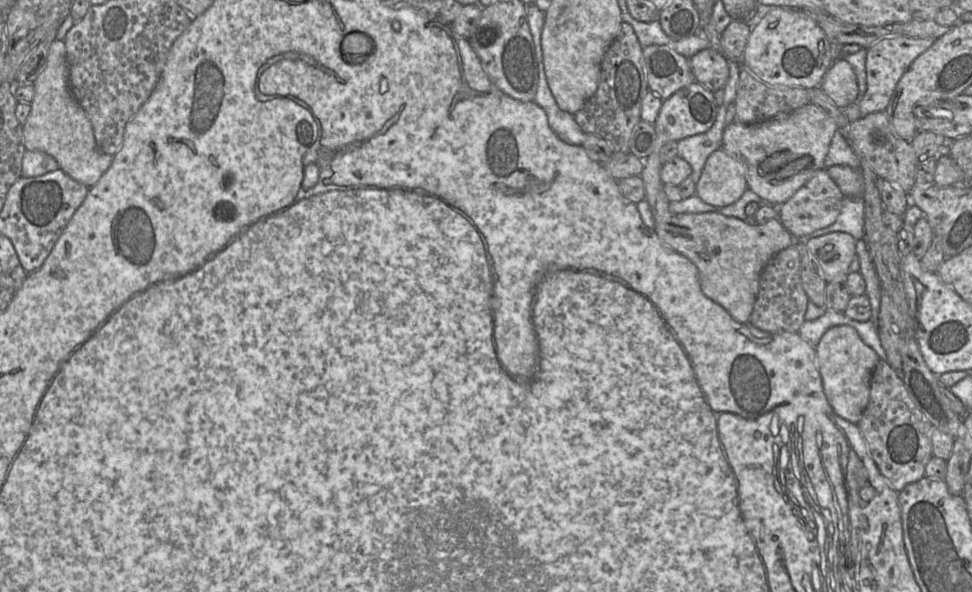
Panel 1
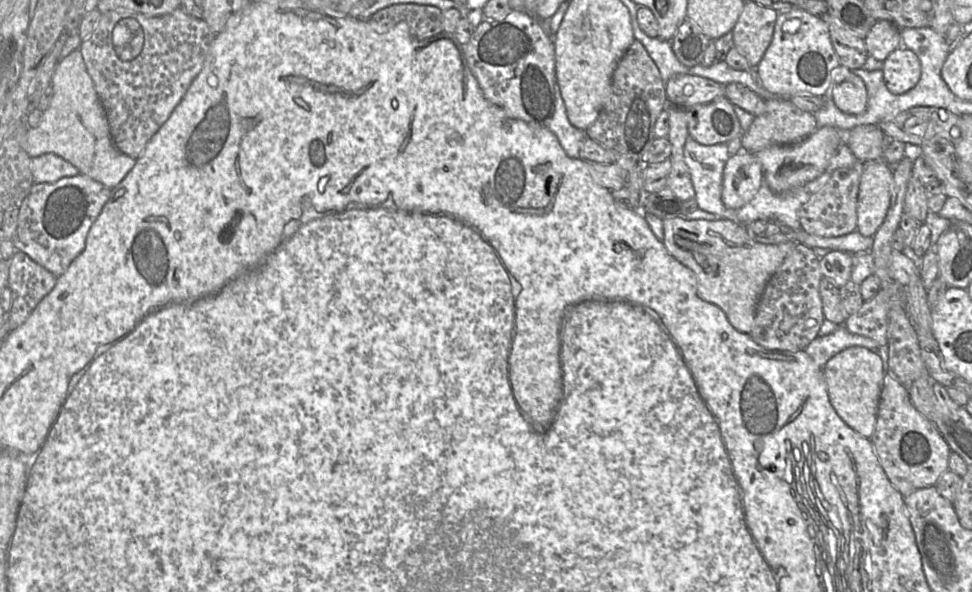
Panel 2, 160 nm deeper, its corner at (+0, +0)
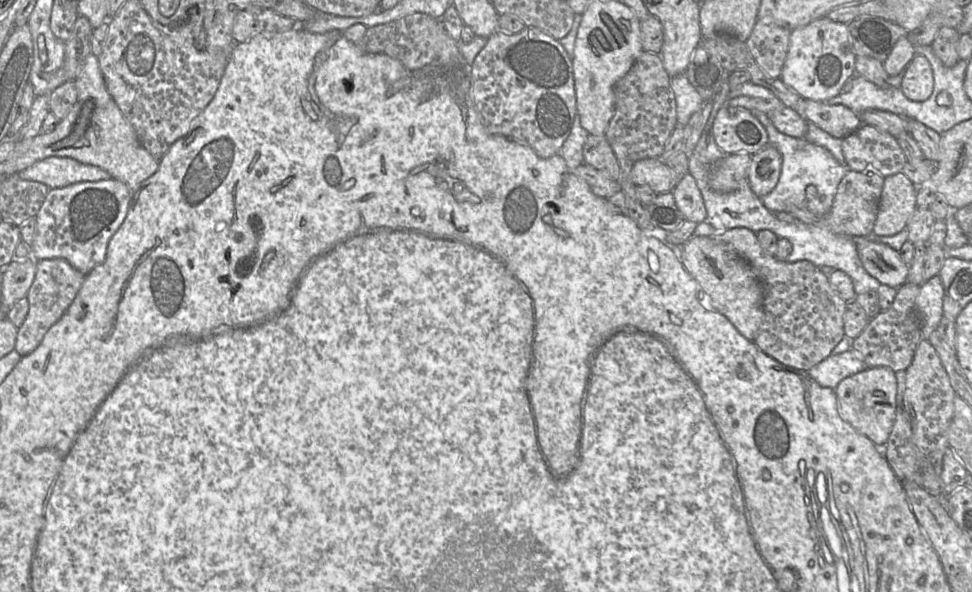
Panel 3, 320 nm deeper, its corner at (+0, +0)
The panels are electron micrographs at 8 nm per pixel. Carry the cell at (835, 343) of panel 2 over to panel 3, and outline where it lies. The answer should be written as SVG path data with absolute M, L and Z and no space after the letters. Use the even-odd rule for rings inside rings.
M849 349L830 355L807 373L820 386L834 390L843 379L866 368L862 355L854 349Z

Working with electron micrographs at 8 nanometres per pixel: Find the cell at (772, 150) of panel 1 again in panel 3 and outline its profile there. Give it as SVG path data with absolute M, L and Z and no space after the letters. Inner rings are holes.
M915 54L904 70L900 89L912 101L922 102L933 93L934 77L929 61Z

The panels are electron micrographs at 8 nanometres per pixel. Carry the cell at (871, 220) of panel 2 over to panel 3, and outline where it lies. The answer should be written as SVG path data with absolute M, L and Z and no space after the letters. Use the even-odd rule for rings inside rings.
M903 172L885 177L873 232L878 236L901 232L916 208L916 187L912 181Z

